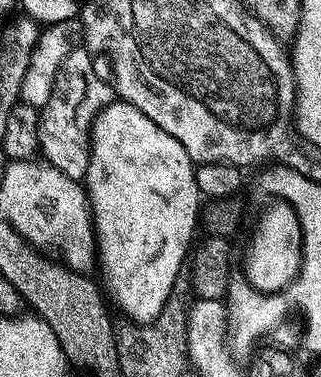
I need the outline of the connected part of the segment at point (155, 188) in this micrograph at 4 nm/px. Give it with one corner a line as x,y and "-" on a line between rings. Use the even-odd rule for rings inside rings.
120,99
113,100
93,121
91,136
93,147
83,188
93,215
99,269
105,272
108,296
117,300
130,322
153,321
174,296
181,264
184,261
186,264
194,244
193,232
199,229
203,196
196,185
195,162
183,151
179,139
171,139
171,135
167,135
163,127
151,123
143,111

